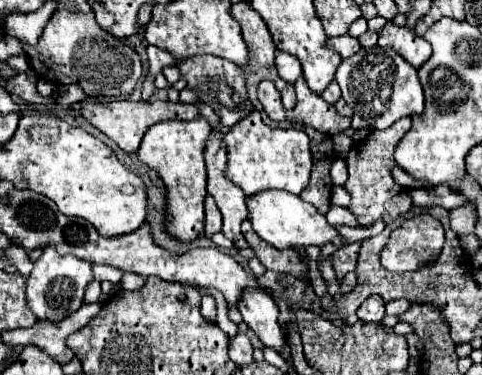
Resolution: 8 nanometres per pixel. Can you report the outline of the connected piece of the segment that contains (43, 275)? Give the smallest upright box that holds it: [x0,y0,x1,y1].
[26,246,94,320]

